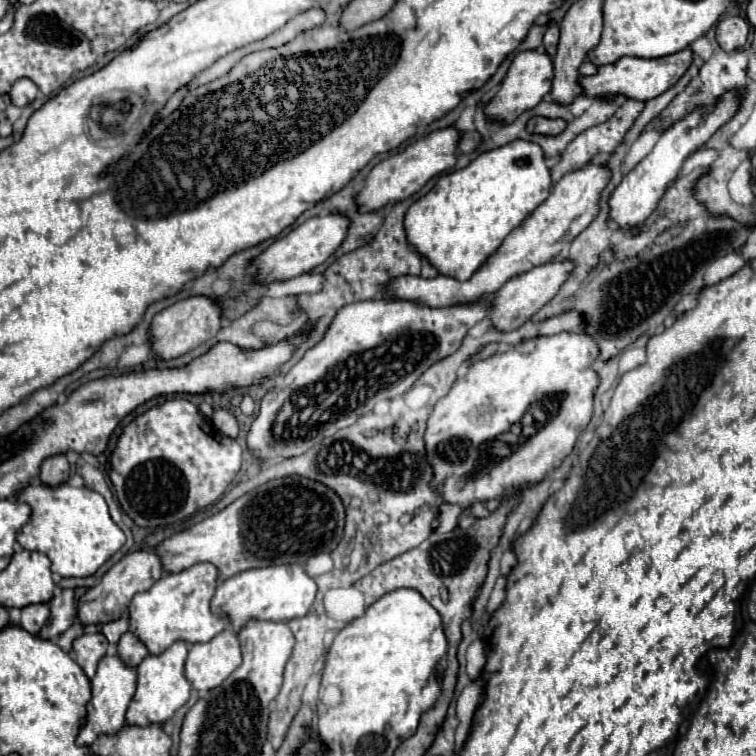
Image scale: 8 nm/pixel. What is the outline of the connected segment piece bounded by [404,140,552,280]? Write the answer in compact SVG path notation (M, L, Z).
M514 140L506 146L482 152L466 168L442 174L436 186L408 208L404 218L408 242L422 256L426 256L434 264L434 268L438 268L440 274L448 274L458 280L468 280L486 262L486 256L494 254L500 248L502 240L514 228L518 228L518 224L522 224L522 220L542 200L546 200L550 188L552 188L552 178L544 162L544 150L536 142Z

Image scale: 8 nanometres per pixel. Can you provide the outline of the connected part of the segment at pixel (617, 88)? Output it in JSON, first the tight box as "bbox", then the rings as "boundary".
{"bbox":[578,48,692,100],"boundary":[[[684,48],[672,56],[664,56],[664,58],[620,58],[616,64],[608,64],[608,66],[598,66],[598,72],[594,76],[580,76],[578,84],[584,92],[584,96],[590,98],[614,98],[614,96],[626,96],[632,100],[652,100],[656,96],[660,96],[662,92],[666,92],[666,88],[674,86],[678,82],[678,78],[688,70],[692,62],[692,50]]]}

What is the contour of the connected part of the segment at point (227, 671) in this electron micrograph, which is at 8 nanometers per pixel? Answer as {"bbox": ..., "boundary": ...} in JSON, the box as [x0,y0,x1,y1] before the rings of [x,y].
{"bbox":[184,628,242,690],"boundary":[[[226,628],[204,644],[192,644],[186,656],[184,674],[196,690],[220,686],[242,664],[238,636]]]}

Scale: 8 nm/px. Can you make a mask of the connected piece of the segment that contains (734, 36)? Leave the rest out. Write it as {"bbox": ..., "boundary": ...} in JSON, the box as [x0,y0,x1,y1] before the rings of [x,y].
{"bbox":[716,16,748,52],"boundary":[[[726,16],[716,26],[716,42],[724,52],[740,50],[748,38],[748,22],[740,16]]]}

